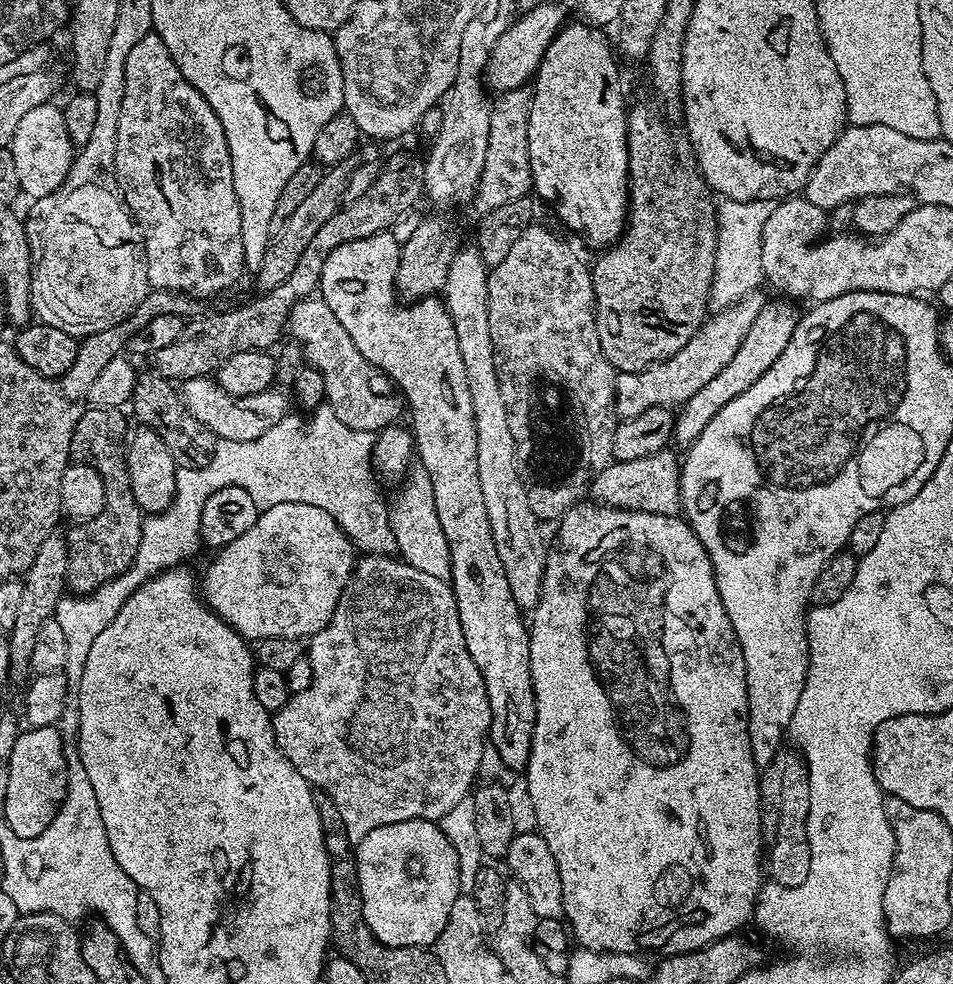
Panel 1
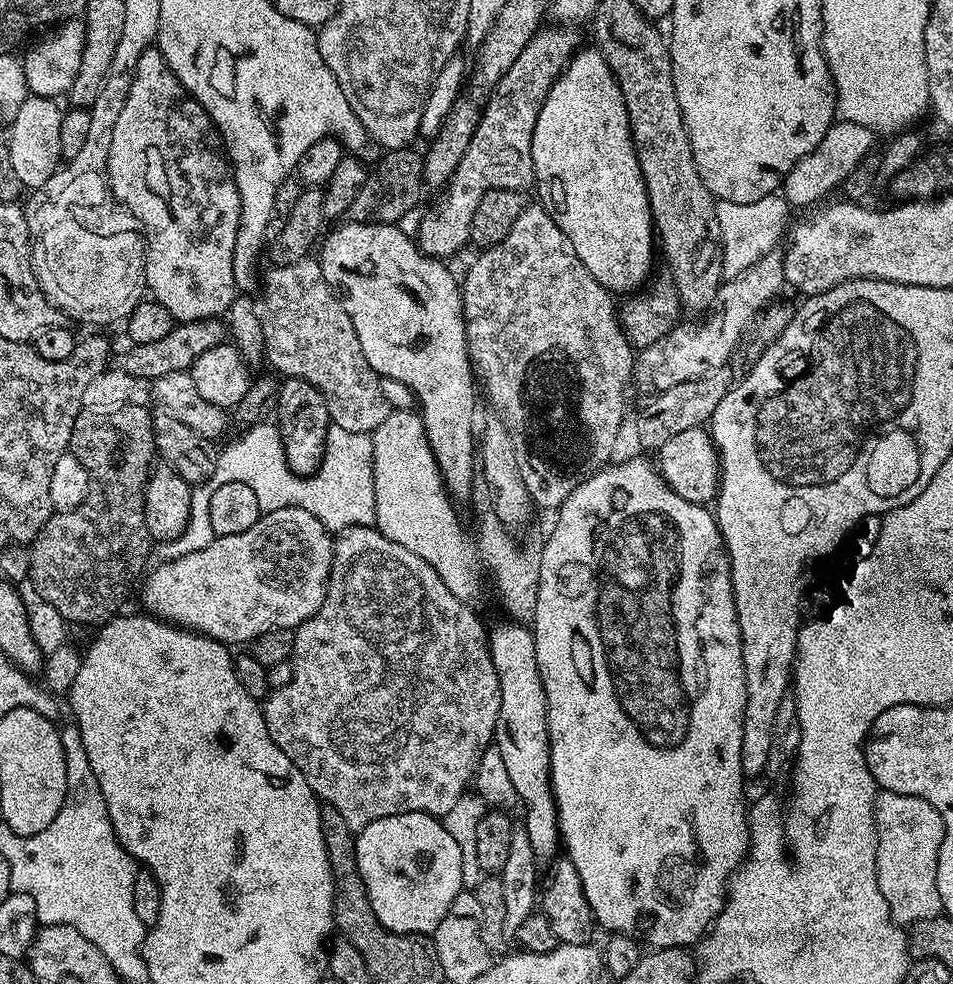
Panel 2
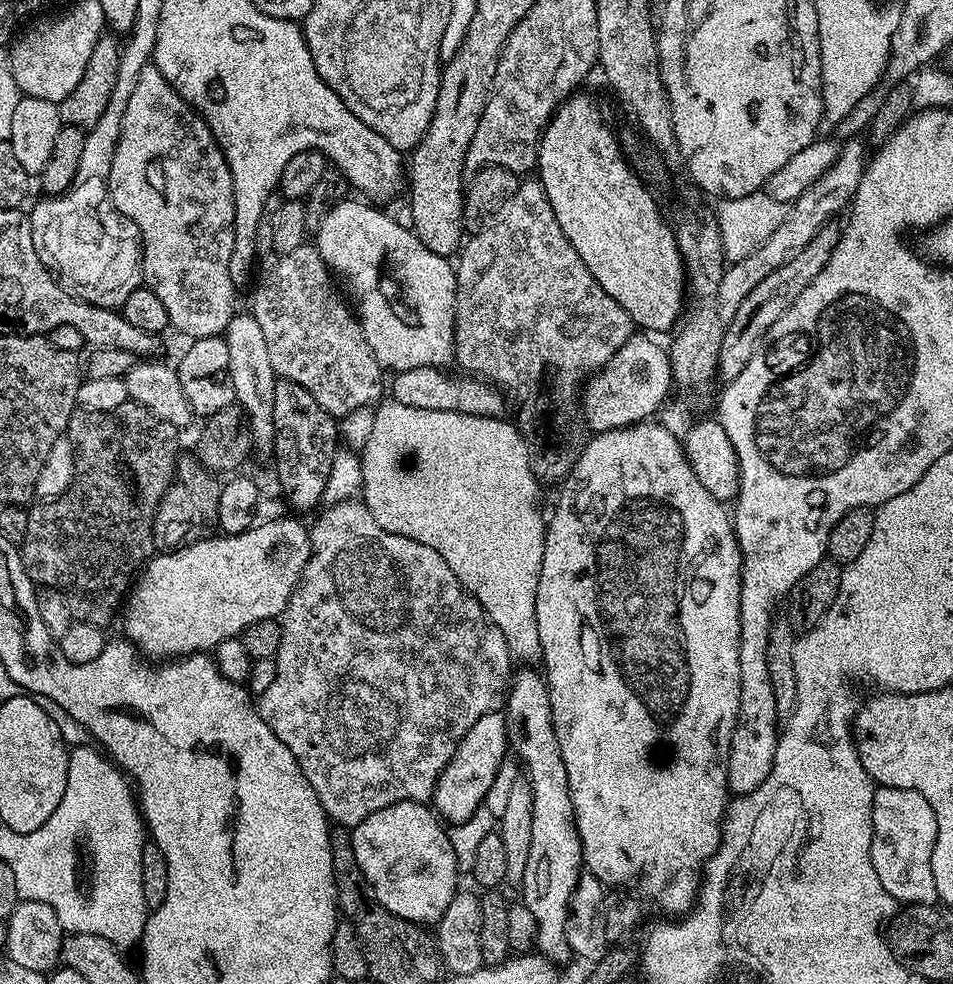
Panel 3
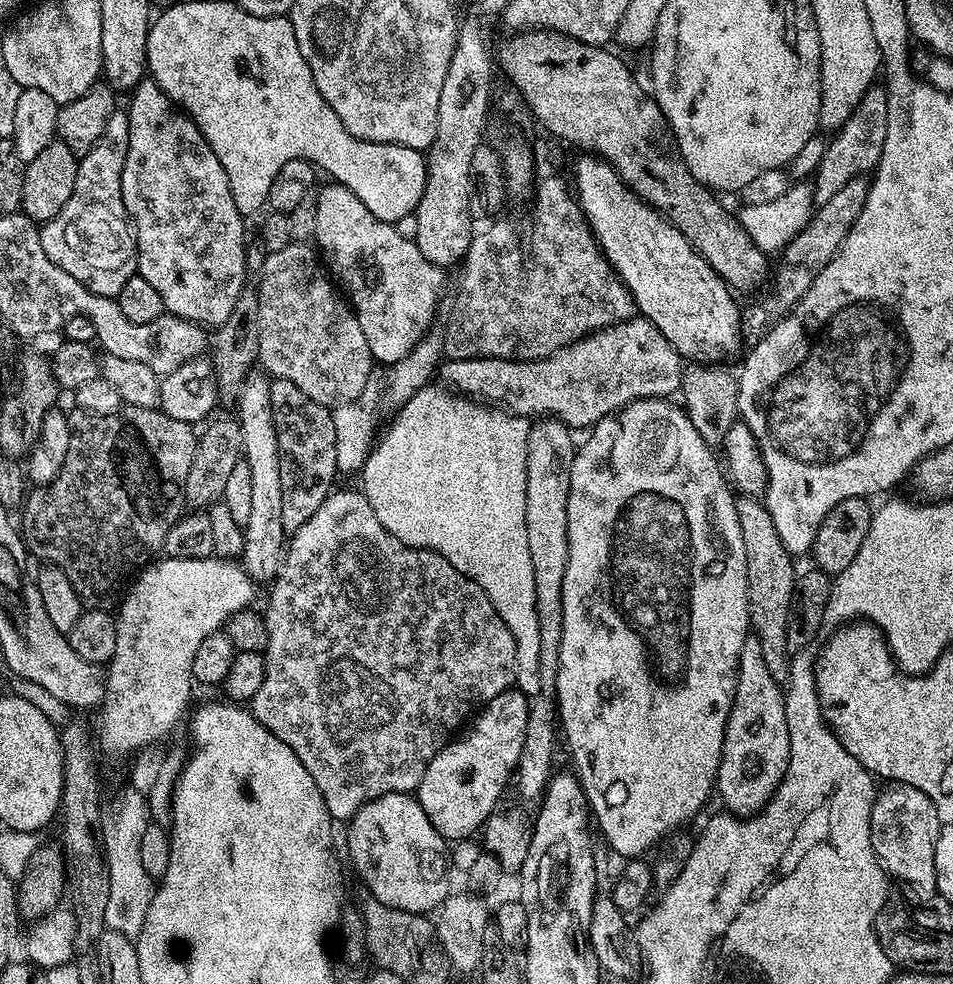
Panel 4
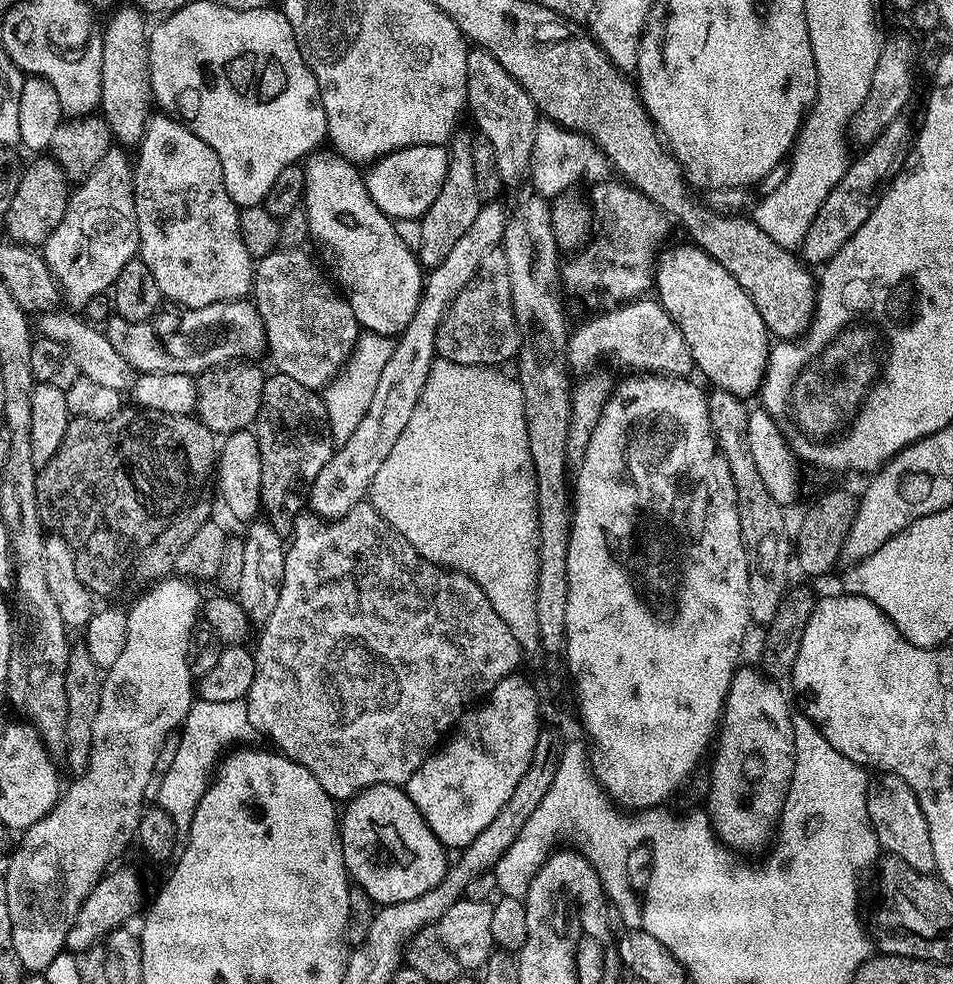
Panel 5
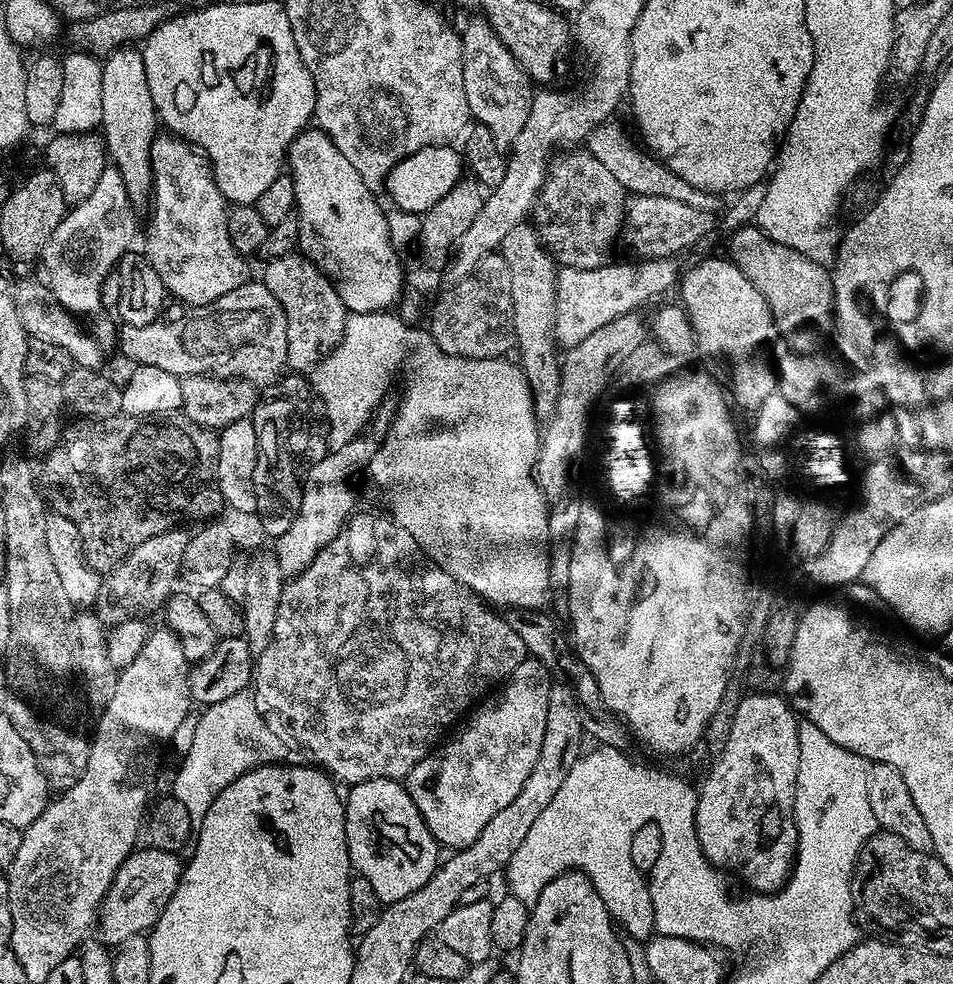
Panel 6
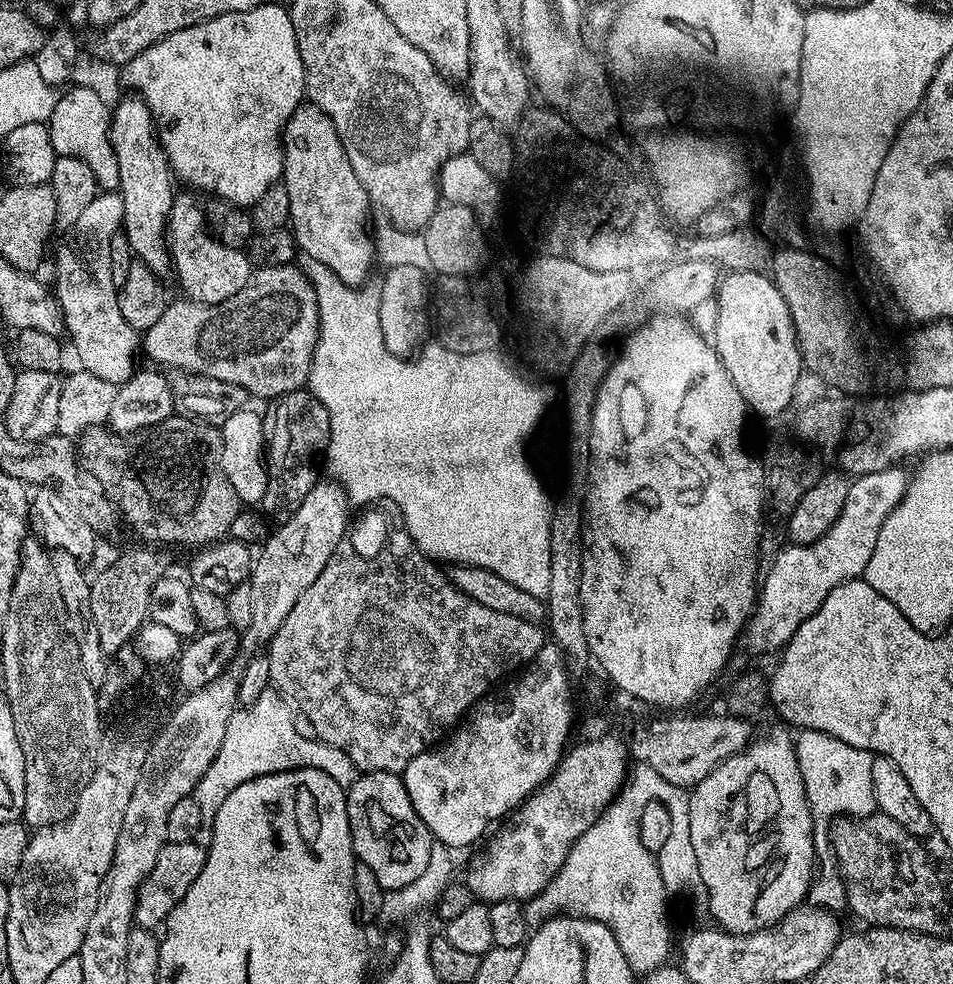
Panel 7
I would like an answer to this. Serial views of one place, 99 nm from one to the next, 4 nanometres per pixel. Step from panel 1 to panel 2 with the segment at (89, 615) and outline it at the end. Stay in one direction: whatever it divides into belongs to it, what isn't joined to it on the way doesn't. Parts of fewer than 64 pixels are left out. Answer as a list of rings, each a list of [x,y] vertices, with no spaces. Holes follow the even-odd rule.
[[[257,422],[247,431],[241,440],[219,449],[216,469],[208,483],[193,487],[188,529],[178,538],[159,545],[161,561],[177,560],[194,550],[202,550],[214,539],[212,494],[218,486],[226,486],[226,482],[246,482],[258,494],[261,513],[283,508],[306,510],[306,514],[314,514],[333,534],[346,528],[375,525],[374,446],[369,433],[350,433],[332,424],[320,468],[312,476],[299,476],[287,464],[283,438],[275,423]]]

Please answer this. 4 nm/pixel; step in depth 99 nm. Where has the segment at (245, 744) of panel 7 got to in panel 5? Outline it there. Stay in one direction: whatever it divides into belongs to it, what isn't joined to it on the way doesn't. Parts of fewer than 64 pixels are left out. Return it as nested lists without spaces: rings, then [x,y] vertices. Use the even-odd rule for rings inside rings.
[[[199,698],[193,699],[184,723],[179,729],[181,741],[174,762],[170,764],[164,776],[159,777],[154,788],[155,803],[170,816],[177,833],[187,833],[190,822],[194,818],[194,810],[202,794],[208,789],[214,767],[225,751],[224,743],[227,740],[240,740],[247,732],[250,732],[250,725],[248,705],[244,700],[206,702]]]

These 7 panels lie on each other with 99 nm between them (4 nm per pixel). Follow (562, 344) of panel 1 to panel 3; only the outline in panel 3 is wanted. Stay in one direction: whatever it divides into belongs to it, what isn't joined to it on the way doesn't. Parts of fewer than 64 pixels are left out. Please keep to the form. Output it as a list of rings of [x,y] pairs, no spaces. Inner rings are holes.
[[[528,179],[518,186],[518,194],[514,194],[514,198],[510,198],[510,206],[506,206],[506,210],[498,218],[498,222],[494,222],[494,226],[490,226],[486,230],[471,233],[463,241],[458,253],[458,259],[454,264],[456,270],[456,325],[454,326],[456,354],[454,360],[457,365],[460,363],[465,368],[463,370],[465,373],[471,374],[473,377],[491,382],[504,390],[512,388],[512,400],[520,407],[521,421],[519,420],[519,423],[521,425],[534,423],[536,416],[540,416],[544,412],[544,425],[540,428],[540,444],[544,447],[544,456],[533,455],[532,466],[541,481],[557,480],[560,482],[571,473],[581,450],[590,439],[590,429],[585,423],[585,415],[578,403],[578,397],[582,392],[582,382],[608,367],[611,359],[618,354],[620,347],[634,335],[634,325],[630,314],[626,314],[626,310],[622,310],[622,306],[618,306],[618,302],[614,302],[614,298],[610,294],[606,294],[606,290],[602,290],[602,286],[598,286],[594,274],[590,274],[590,270],[586,270],[586,262],[582,262],[578,250],[574,250],[574,246],[570,246],[566,234],[562,234],[562,226],[558,226],[558,218],[554,218],[550,198],[546,198],[546,190],[540,184],[539,179]]]

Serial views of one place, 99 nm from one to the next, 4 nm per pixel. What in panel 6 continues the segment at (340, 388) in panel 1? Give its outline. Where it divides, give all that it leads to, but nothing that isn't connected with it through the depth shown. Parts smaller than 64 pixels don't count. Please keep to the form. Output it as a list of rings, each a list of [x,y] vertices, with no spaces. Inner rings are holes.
[[[300,252],[270,261],[262,282],[278,298],[287,319],[287,365],[296,372],[311,371],[323,356],[336,348],[345,332],[348,311],[341,296],[331,280]]]

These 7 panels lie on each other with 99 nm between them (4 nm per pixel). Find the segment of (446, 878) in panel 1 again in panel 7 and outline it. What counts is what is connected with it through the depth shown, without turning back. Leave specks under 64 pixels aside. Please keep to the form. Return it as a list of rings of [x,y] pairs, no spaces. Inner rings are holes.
[[[365,772],[357,775],[346,795],[352,849],[357,861],[370,866],[374,878],[388,892],[410,886],[426,870],[426,862],[430,862],[434,837],[422,818],[418,818],[403,779],[394,772]]]

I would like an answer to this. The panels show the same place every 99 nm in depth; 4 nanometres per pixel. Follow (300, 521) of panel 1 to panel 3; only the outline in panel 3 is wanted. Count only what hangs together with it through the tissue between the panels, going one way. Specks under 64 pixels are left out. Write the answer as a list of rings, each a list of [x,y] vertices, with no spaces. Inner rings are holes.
[[[268,520],[265,524],[259,524],[257,523],[244,532],[237,532],[235,534],[219,534],[220,536],[212,537],[209,535],[207,538],[195,540],[193,544],[187,544],[184,548],[164,550],[159,554],[153,555],[144,564],[134,587],[131,589],[130,595],[127,597],[126,603],[123,605],[123,635],[131,640],[145,657],[179,658],[181,656],[190,656],[194,652],[207,653],[209,650],[215,650],[222,642],[237,639],[246,626],[254,626],[254,622],[262,622],[263,620],[283,616],[290,598],[296,593],[296,587],[300,584],[300,578],[304,574],[304,568],[308,564],[308,559],[312,557],[312,537],[309,529],[305,525],[303,528],[296,520]]]

